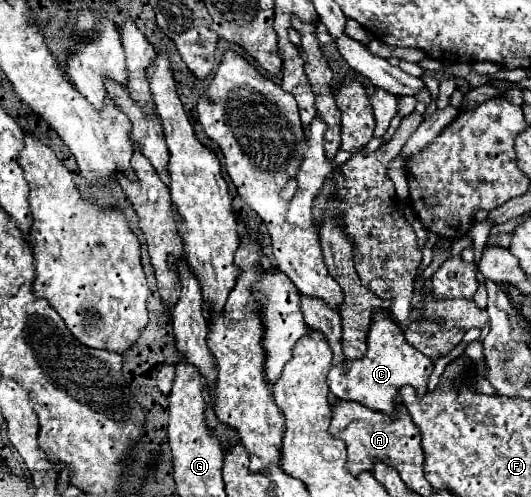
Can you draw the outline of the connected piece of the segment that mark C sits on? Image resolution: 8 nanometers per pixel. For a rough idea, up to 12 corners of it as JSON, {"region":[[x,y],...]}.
{"region":[[375,310],[361,360],[331,368],[339,400],[393,414],[401,388],[427,394],[433,362]]}

